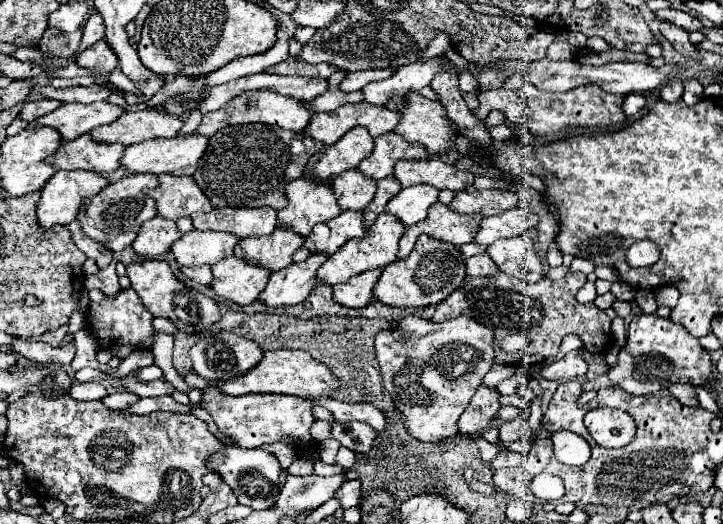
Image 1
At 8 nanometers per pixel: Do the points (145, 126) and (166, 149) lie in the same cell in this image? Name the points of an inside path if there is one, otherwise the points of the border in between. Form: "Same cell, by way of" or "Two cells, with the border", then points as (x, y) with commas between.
Two cells, with the border (125, 147), (134, 144), (144, 143), (144, 140), (148, 141), (151, 139), (172, 139), (178, 135)

